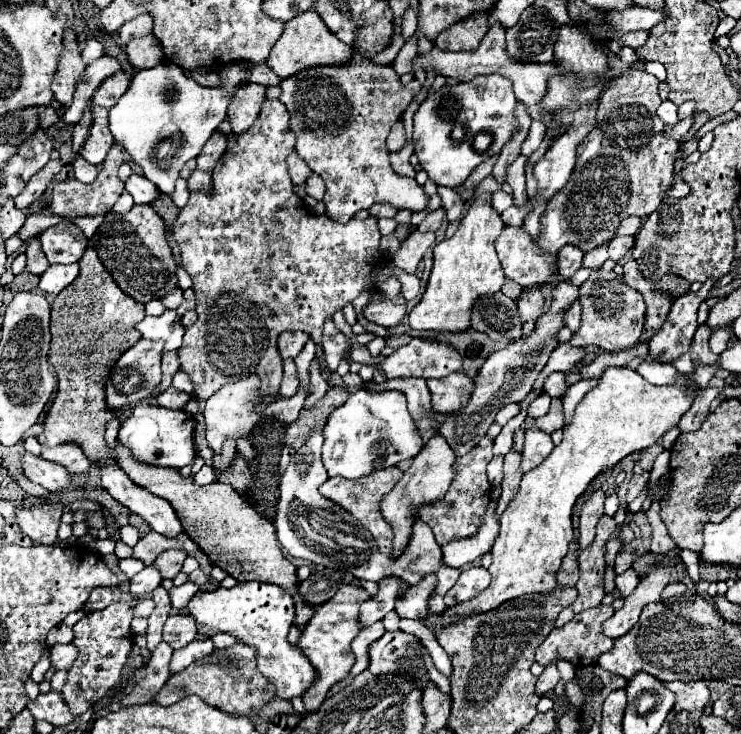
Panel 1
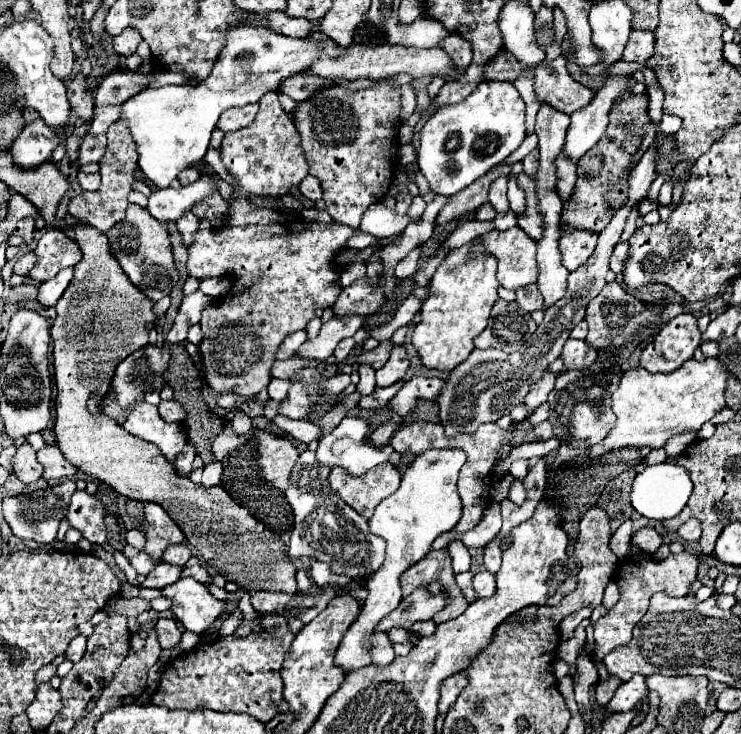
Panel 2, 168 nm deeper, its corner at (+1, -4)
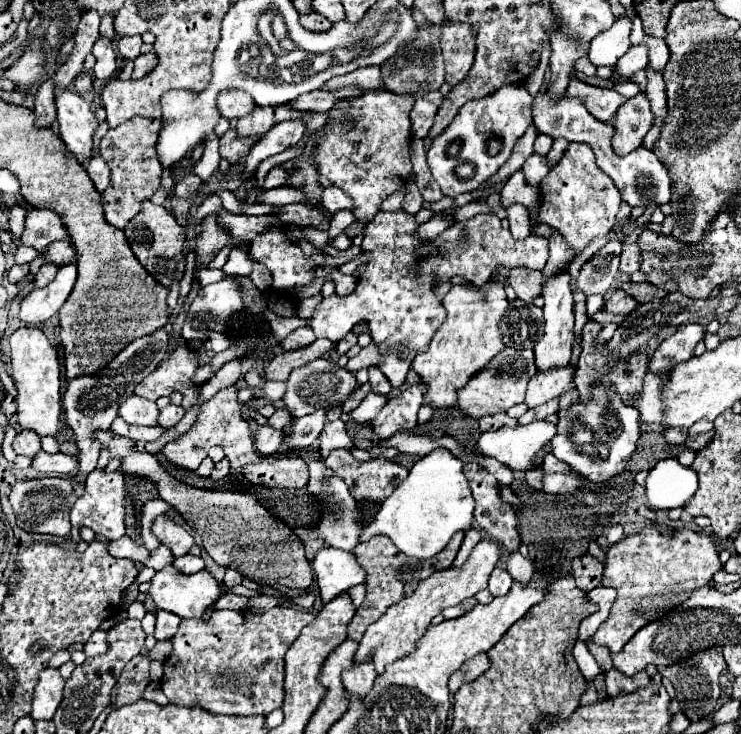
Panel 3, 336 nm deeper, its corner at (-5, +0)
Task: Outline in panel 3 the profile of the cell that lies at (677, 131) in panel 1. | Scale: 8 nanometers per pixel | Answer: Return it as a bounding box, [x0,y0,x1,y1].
[646,37,670,69]

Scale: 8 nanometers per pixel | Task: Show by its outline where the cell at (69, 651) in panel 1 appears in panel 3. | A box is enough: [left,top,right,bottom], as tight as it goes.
[84,629,108,657]

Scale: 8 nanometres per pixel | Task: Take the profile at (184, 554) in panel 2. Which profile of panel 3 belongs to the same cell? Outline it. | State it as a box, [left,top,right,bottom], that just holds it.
[152,515,194,557]

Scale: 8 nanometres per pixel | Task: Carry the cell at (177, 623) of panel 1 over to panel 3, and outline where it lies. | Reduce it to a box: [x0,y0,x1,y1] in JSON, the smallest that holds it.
[154,611,180,641]

